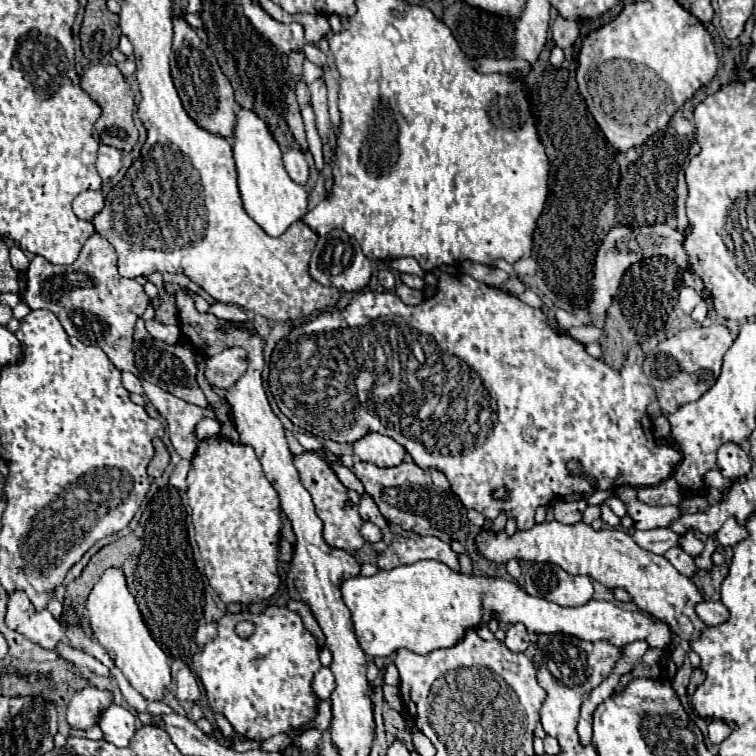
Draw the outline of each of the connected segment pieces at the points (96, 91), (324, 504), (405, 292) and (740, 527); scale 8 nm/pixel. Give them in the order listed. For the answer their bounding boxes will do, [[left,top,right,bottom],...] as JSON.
[[80,65,138,153],[294,451,366,553],[396,283,424,305],[716,517,748,547]]

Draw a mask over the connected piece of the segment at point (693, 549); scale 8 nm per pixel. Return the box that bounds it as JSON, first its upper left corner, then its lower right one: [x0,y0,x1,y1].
[680,531,704,557]

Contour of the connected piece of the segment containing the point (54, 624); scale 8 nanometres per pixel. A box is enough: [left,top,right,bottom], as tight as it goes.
[6,591,64,649]

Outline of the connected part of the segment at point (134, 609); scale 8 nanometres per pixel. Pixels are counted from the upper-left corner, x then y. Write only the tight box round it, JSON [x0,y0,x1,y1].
[86,569,170,701]

